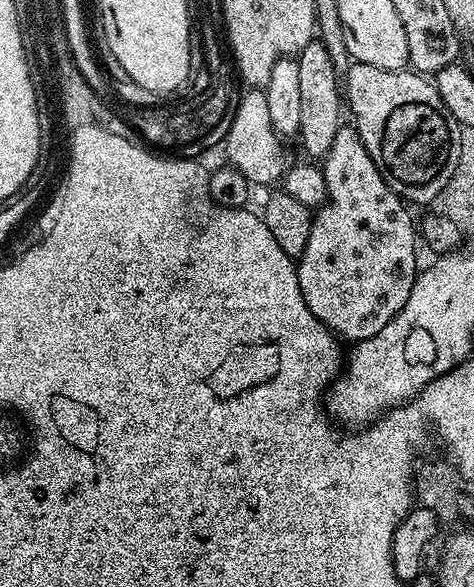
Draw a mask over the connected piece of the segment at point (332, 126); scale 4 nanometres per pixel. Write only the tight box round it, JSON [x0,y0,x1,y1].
[296,41,343,161]

